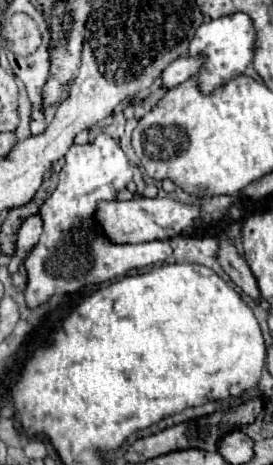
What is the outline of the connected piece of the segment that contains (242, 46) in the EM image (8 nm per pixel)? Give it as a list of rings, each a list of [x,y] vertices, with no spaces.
[[[222,16],[216,20],[202,22],[190,42],[190,54],[206,54],[206,64],[196,74],[200,88],[204,92],[212,92],[216,86],[242,74],[244,68],[252,62],[252,42],[254,42],[254,28],[250,20],[226,20],[226,16]]]

